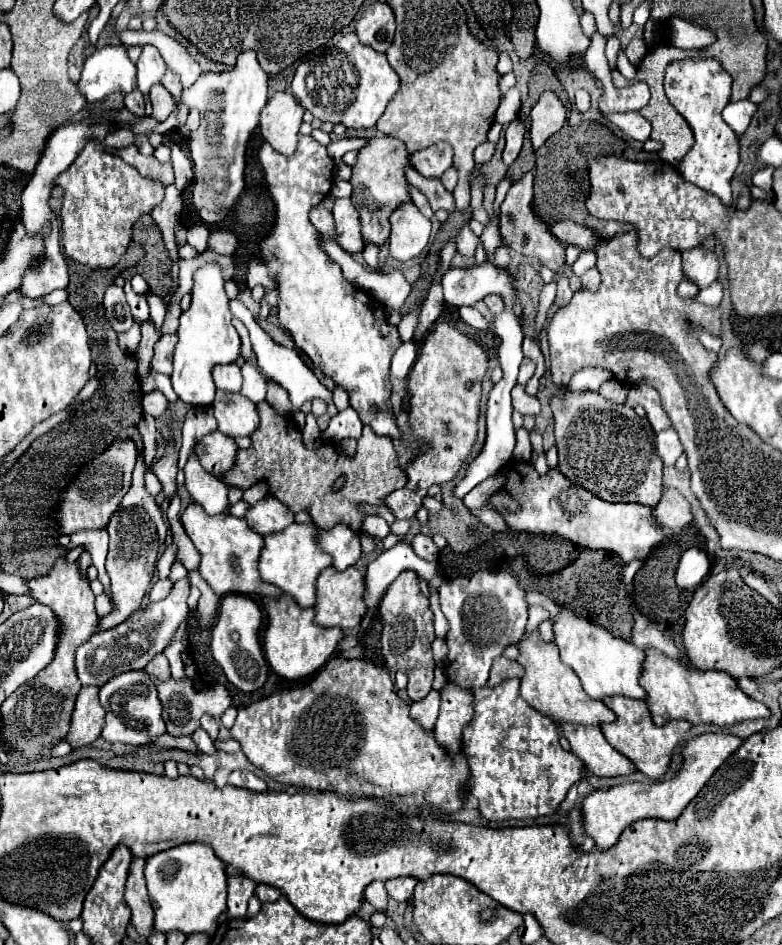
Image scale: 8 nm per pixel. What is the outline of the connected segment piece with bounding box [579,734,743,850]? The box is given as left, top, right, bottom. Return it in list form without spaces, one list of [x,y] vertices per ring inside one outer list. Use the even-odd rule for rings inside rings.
[[[703,734],[687,742],[683,748],[685,764],[681,772],[669,780],[669,782],[657,782],[657,784],[619,784],[607,790],[595,790],[591,792],[583,804],[581,804],[581,826],[587,838],[595,840],[597,850],[609,850],[615,846],[621,832],[641,818],[657,818],[657,820],[675,820],[681,816],[685,806],[699,794],[699,790],[709,782],[709,778],[715,774],[715,770],[743,744],[741,738],[729,736],[729,734]]]

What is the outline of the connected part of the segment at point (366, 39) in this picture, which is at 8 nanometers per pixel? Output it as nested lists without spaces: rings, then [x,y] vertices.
[[[369,4],[357,22],[355,32],[363,44],[375,48],[377,52],[385,52],[391,46],[395,32],[395,16],[389,4]]]

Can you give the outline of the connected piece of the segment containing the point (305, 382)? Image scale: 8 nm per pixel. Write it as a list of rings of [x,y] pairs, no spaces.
[[[231,300],[231,302],[229,302],[229,310],[231,310],[233,316],[237,316],[237,318],[247,326],[247,330],[249,330],[249,334],[251,334],[251,340],[253,340],[253,352],[255,352],[255,356],[257,356],[257,366],[259,366],[259,370],[261,370],[267,378],[273,378],[275,382],[279,382],[279,384],[289,392],[291,404],[297,406],[297,404],[303,404],[303,402],[309,402],[309,400],[319,398],[319,400],[325,400],[329,412],[331,412],[333,416],[337,416],[337,408],[333,406],[331,392],[317,380],[317,376],[315,376],[313,370],[303,362],[303,358],[299,356],[297,350],[291,350],[291,348],[285,348],[285,346],[275,344],[275,342],[265,334],[265,330],[253,320],[251,312],[249,312],[239,300]]]

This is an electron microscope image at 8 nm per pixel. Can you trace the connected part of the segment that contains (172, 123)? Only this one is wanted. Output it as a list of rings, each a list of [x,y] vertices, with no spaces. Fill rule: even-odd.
[[[177,108],[165,122],[161,122],[161,124],[157,124],[149,134],[145,134],[145,138],[149,138],[153,132],[157,132],[157,134],[165,134],[165,132],[169,132],[171,128],[177,128],[177,126],[181,126],[183,122],[185,122],[185,116],[187,116],[187,110],[185,108]]]

